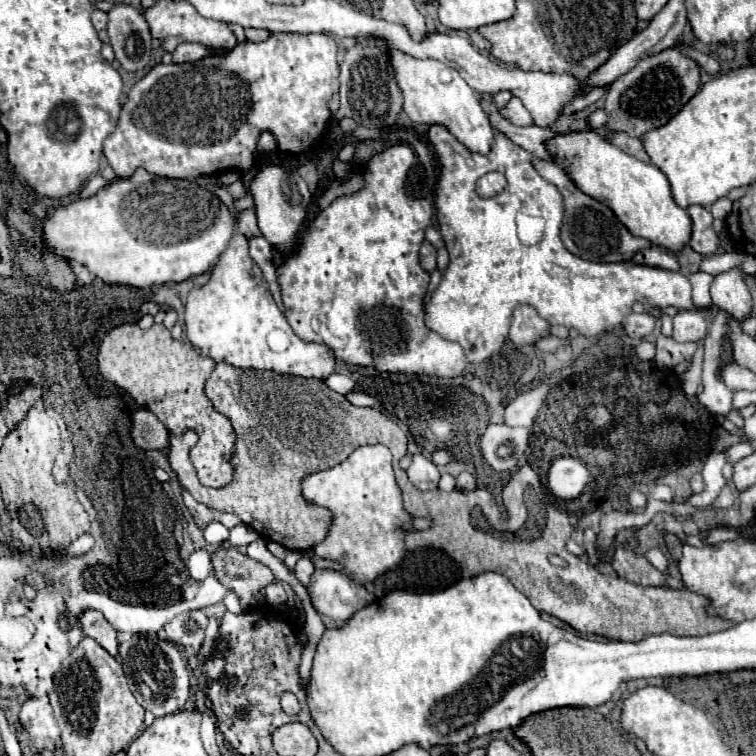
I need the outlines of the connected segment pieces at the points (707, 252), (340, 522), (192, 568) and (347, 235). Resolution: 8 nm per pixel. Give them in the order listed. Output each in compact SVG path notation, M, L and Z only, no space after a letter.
M689 206L687 208L691 220L693 220L693 234L691 234L691 242L689 246L703 254L703 256L711 256L717 252L719 248L719 238L713 230L713 216L707 208L703 206Z
M361 446L343 464L305 476L303 496L313 504L327 506L335 516L329 536L315 546L315 554L319 558L329 558L333 562L339 562L345 568L345 574L351 576L357 584L373 582L379 574L385 574L387 570L391 570L403 560L405 556L403 538L405 532L409 532L407 526L411 524L411 516L403 508L401 490L395 484L395 476L393 476L391 452L385 446Z
M205 548L195 550L187 560L187 570L193 580L205 580L211 570L211 554Z
M395 144L375 154L361 168L365 186L359 192L335 198L305 230L297 252L291 252L275 272L285 316L301 340L321 342L333 350L337 360L353 366L455 378L467 366L463 346L427 330L421 298L417 298L417 292L427 290L429 284L429 272L419 264L419 248L425 240L425 228L433 224L433 204L405 194L403 182L414 162L415 154L409 144Z

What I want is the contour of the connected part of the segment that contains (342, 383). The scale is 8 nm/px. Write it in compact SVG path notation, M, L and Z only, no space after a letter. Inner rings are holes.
M331 374L327 376L327 380L323 380L331 390L339 392L339 394L347 394L355 388L355 382L349 378L349 376L343 376L343 374Z

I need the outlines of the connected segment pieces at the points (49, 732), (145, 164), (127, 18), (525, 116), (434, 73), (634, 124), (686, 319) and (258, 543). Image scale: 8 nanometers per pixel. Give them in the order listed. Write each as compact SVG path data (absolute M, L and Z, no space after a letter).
M47 696L41 698L27 698L21 706L19 720L23 728L31 734L37 750L55 748L59 742L59 728L49 704Z
M279 32L279 34L271 34L269 40L265 40L265 42L241 42L241 44L237 44L229 52L209 54L203 60L193 62L193 64L157 64L155 68L151 68L151 72L147 76L143 76L129 90L127 100L121 106L121 116L119 116L117 128L103 142L103 154L107 158L107 162L109 162L109 166L115 170L115 174L119 178L129 178L137 168L145 168L149 174L157 174L157 176L163 176L163 178L187 178L187 180L195 180L197 176L219 174L219 172L225 172L229 168L239 168L239 170L247 172L255 164L257 140L259 140L259 134L265 132L265 130L269 130L277 138L279 150L283 150L283 152L303 152L303 150L309 150L309 148L317 146L317 142L325 134L327 122L331 118L329 108L327 108L327 102L329 102L329 98L335 92L339 91L338 78L337 44L335 44L333 36L329 36L329 34L293 34L293 32Z
M115 4L109 12L107 32L115 58L127 72L139 72L149 64L151 34L141 10L129 4Z
M511 98L507 102L507 106L501 110L501 116L511 120L513 124L519 124L519 126L531 126L533 120L531 120L531 114L527 112L527 108L523 106L523 102L519 98Z
M389 48L389 56L403 94L403 110L415 124L443 124L471 152L489 152L495 132L477 100L477 92L455 72L455 68L447 68L447 64L439 64L439 60L419 60L395 48Z
M677 46L649 56L611 84L603 106L607 114L607 128L611 132L627 132L629 136L641 138L645 132L667 124L697 90L699 66L695 60L685 58Z
M685 310L673 316L673 338L677 342L699 342L707 334L707 320L701 312Z
M257 538L255 542L251 542L247 546L247 556L257 560L257 562L263 562L263 564L271 564L273 562L273 554L267 550L267 542L263 538Z

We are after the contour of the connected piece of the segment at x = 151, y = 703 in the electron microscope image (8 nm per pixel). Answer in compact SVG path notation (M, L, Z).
M133 634L119 642L119 658L127 684L145 710L153 712L155 718L183 710L189 698L189 670L175 644L155 634Z

